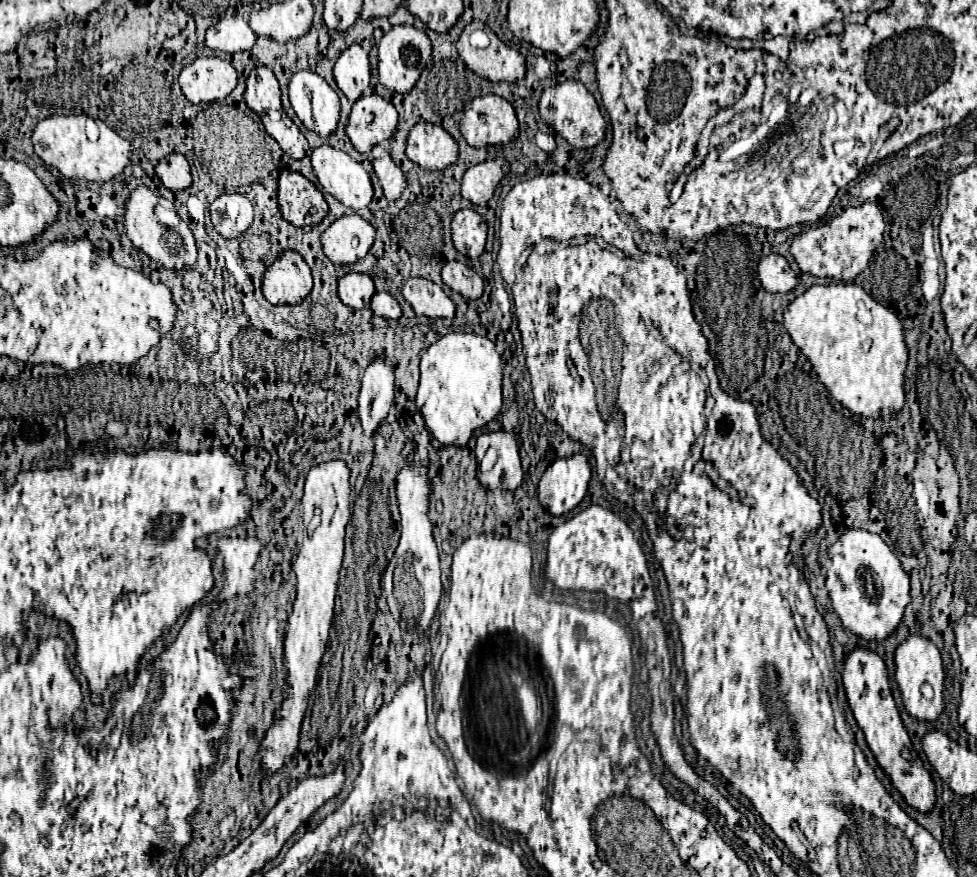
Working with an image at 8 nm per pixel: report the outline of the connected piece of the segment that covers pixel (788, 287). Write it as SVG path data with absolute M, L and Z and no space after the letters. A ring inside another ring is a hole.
M764 255L758 263L758 279L762 287L770 293L788 293L798 285L796 273L790 269L788 261L782 255Z

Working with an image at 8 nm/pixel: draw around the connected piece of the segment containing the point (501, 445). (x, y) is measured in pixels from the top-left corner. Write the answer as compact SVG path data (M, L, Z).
M496 431L496 433L482 433L476 439L476 457L478 461L484 457L486 449L494 447L498 451L498 461L496 465L488 471L488 473L480 473L480 481L482 485L496 489L518 489L524 473L522 473L522 465L520 465L520 447L516 441L514 433L508 431Z

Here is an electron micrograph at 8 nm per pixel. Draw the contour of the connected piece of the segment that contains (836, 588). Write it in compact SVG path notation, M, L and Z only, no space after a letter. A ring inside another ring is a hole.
M846 529L828 549L830 565L826 567L826 589L832 601L834 613L840 617L842 625L852 633L864 639L882 641L888 633L896 629L902 619L904 607L910 603L910 579L900 567L898 557L890 551L890 547L882 541L880 535L870 533L866 529Z

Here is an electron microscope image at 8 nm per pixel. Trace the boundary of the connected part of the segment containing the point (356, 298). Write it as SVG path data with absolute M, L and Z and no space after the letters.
M346 273L338 281L338 295L342 303L352 309L362 309L364 305L368 305L374 291L374 283L366 273Z

